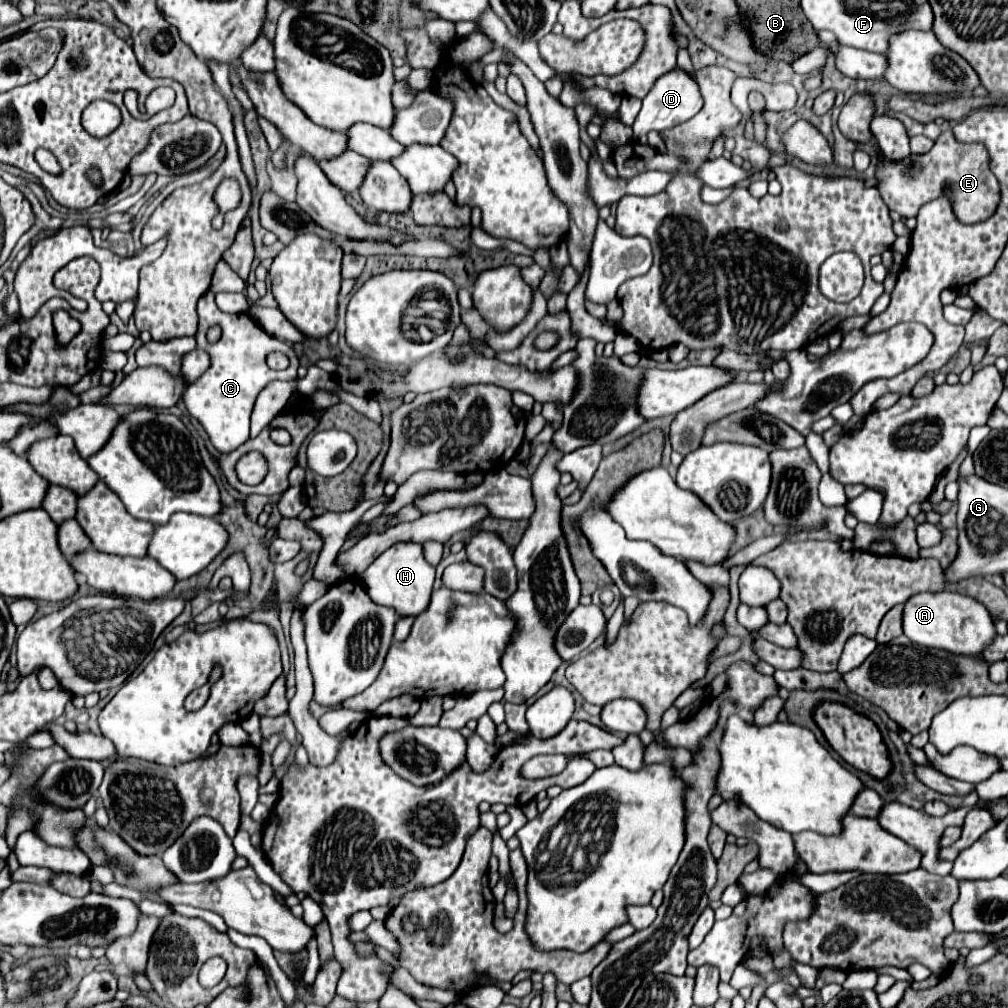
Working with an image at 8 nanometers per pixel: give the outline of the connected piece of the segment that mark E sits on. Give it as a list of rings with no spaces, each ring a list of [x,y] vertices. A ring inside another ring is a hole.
[[[952,129],[940,133],[926,155],[912,155],[900,163],[888,163],[882,159],[876,177],[880,179],[878,191],[884,203],[890,211],[900,213],[904,219],[914,217],[918,209],[932,199],[950,197],[956,218],[964,225],[974,224],[992,217],[1000,203],[998,179],[988,169],[988,151],[980,143],[956,141]]]

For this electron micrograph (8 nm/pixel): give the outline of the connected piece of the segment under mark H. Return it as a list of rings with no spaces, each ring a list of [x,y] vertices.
[[[398,543],[384,551],[360,577],[366,593],[376,601],[376,605],[396,609],[398,617],[418,617],[430,605],[434,567],[424,559],[422,545],[418,543]]]

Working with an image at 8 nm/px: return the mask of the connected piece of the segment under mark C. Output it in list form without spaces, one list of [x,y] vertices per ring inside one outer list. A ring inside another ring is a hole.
[[[208,291],[198,301],[198,317],[200,317],[200,325],[198,325],[196,341],[198,341],[200,349],[206,349],[210,353],[212,367],[202,377],[198,377],[194,383],[188,385],[182,399],[184,399],[184,405],[190,413],[190,417],[194,417],[208,433],[212,445],[220,453],[230,453],[250,439],[250,413],[252,413],[258,393],[270,381],[296,379],[296,369],[300,366],[299,359],[290,345],[286,345],[284,341],[280,341],[276,337],[270,337],[248,315],[222,313],[214,303],[212,291]],[[214,325],[218,325],[222,329],[222,335],[216,343],[208,343],[206,335],[208,335],[208,329]],[[275,351],[282,351],[288,355],[290,367],[286,371],[272,371],[266,365],[266,355]]]

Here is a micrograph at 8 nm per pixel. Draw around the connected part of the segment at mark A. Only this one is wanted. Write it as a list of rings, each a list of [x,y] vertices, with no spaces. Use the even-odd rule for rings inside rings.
[[[950,591],[912,595],[904,603],[902,629],[910,641],[922,647],[946,649],[950,653],[964,653],[964,655],[982,653],[984,647],[996,635],[994,619],[988,613],[988,609],[984,609],[984,605],[980,605],[976,599],[968,595],[950,593]]]

